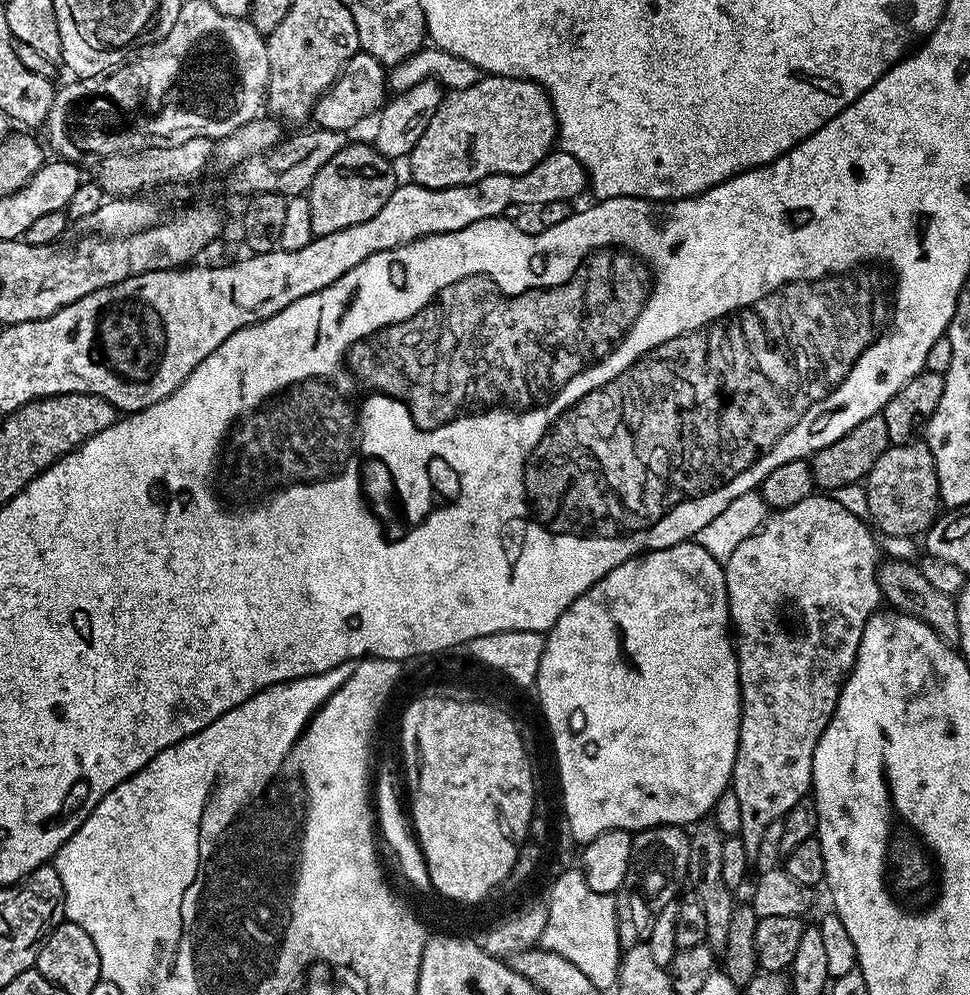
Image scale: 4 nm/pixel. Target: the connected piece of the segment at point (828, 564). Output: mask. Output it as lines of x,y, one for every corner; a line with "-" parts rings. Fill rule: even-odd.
813,494
802,498
802,502
797,502
794,506
773,511
763,526
753,536
746,538
746,542
742,542
742,546
738,546
738,550
734,550
734,554
730,554
728,560
723,561
728,614
731,627
734,629
734,647
740,679
740,733
738,746
735,749
736,757
730,790
738,794
738,803
742,809
742,830
739,838
746,846
746,854
750,858
758,854
758,846
762,842
762,834
766,834
766,826
770,826
770,822
775,820
783,820
791,808
798,806
798,802
811,793
816,744
834,714
840,693
844,691
845,680
852,673
858,646
862,642
862,630
868,618
873,616
882,604
880,587
876,581
876,574
882,563
882,551
877,544
877,533
867,523
864,525
842,501
835,500
832,496
835,495

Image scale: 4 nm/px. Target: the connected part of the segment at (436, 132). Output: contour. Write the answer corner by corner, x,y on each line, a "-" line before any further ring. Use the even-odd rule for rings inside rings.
488,74
474,86
466,86
466,90
449,91
445,95
434,118
430,118
430,126
426,126
422,138
418,138
414,150
408,153
406,163
415,183
427,188
453,188
459,184
478,182
494,174
524,176
553,151
557,140
558,129
552,99
541,84
521,80
519,76

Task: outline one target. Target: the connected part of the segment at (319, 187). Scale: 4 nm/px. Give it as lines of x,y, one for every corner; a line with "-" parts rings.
371,143
345,144
314,178
307,190
310,202
310,219
314,225
314,237
334,234
334,230
346,230
346,226
358,226
358,222
366,222
366,218
374,218
382,206
394,194
398,186
396,172
392,169
393,161

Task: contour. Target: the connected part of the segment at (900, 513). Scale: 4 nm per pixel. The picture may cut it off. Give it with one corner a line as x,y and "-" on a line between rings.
923,442
893,444
888,447
882,458
874,462
874,470
870,470
866,478
867,484
868,512
873,520
871,523
886,535
919,537
927,533
941,511
934,458
928,445

